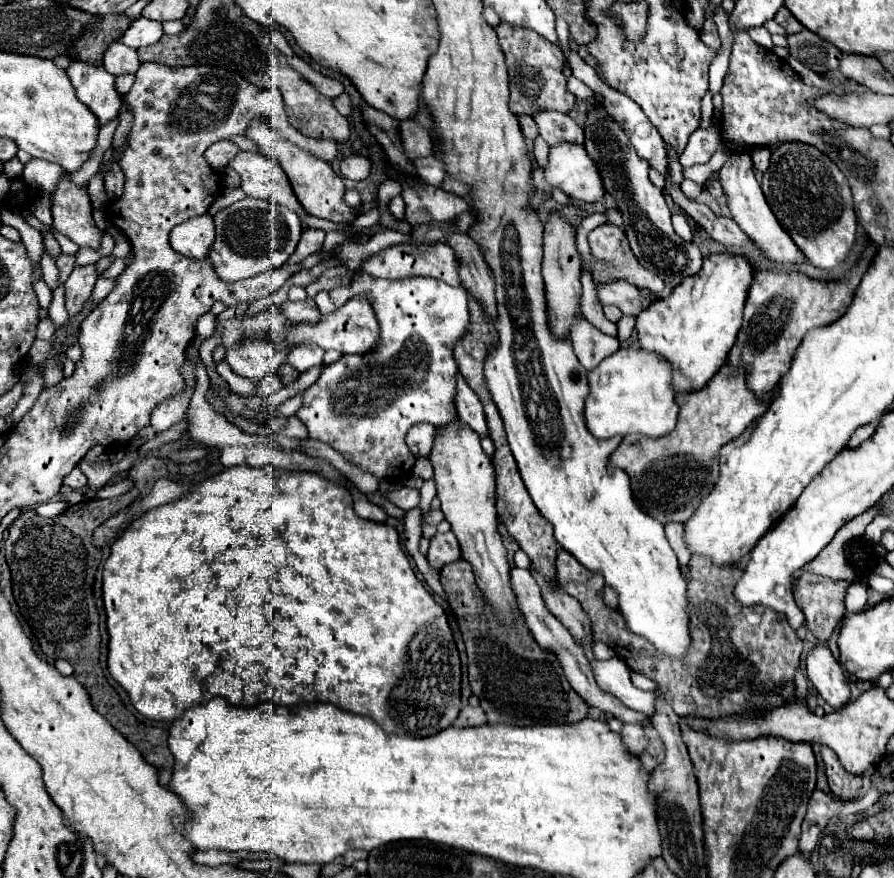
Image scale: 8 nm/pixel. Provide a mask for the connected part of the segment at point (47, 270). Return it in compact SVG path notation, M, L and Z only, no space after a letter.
M44 252L42 256L42 274L44 274L44 282L48 284L50 290L56 290L60 286L60 278L58 278L58 268L54 264L54 260L48 256L48 252Z

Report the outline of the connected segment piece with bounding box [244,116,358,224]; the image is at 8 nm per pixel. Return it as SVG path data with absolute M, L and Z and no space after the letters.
M256 116L256 120L252 120L248 124L248 130L244 132L244 136L248 140L252 140L258 150L270 158L274 158L282 170L286 172L290 184L292 184L292 190L298 198L298 202L302 204L302 208L312 214L312 216L318 216L318 218L326 218L326 220L332 220L332 222L346 222L350 224L354 218L356 218L356 210L354 208L348 208L342 200L344 196L344 182L342 178L332 170L332 166L324 160L318 160L316 156L310 156L310 152L298 148L296 144L290 144L288 140L282 140L274 128L270 128L270 122L268 120L262 120L262 116Z

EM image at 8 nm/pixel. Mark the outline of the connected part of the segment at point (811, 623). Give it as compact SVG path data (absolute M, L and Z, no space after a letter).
M804 572L794 584L796 604L806 614L806 628L820 640L826 642L838 622L844 618L846 590L852 582L830 580L812 572Z

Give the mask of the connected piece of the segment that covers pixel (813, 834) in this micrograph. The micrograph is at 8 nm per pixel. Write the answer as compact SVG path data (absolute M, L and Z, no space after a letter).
M814 790L810 802L808 802L808 814L802 822L802 834L800 834L800 844L798 844L798 854L804 854L810 858L814 852L818 838L822 830L826 828L828 820L834 816L846 816L852 812L864 812L868 810L874 802L878 800L878 792L870 790L866 796L852 800L852 802L838 802L824 794L822 790Z

